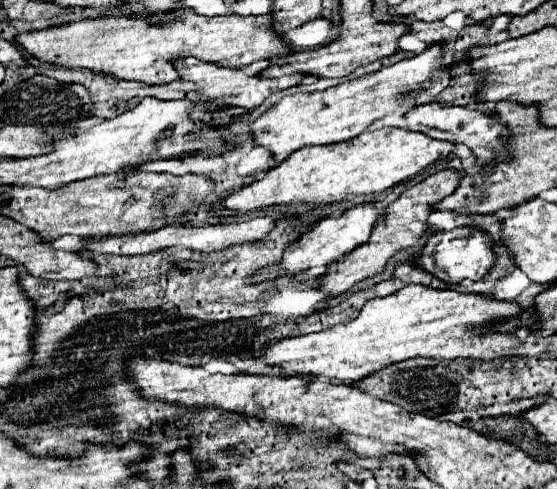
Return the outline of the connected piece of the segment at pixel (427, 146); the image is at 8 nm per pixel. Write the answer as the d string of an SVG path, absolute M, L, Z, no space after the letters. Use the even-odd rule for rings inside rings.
M386 126L374 132L362 132L348 142L300 148L292 152L292 156L288 156L282 164L268 170L262 180L256 180L240 192L230 194L224 200L224 206L230 210L248 212L272 204L330 204L344 200L344 196L348 194L382 192L394 184L416 176L438 158L446 158L454 150L454 146L454 142L434 140L422 132Z

